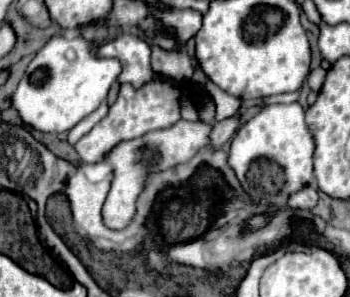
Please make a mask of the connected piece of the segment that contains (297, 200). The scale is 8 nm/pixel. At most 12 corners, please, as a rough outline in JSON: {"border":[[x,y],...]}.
{"border":[[305,184],[287,198],[291,208],[311,210],[317,204],[317,188]]}

